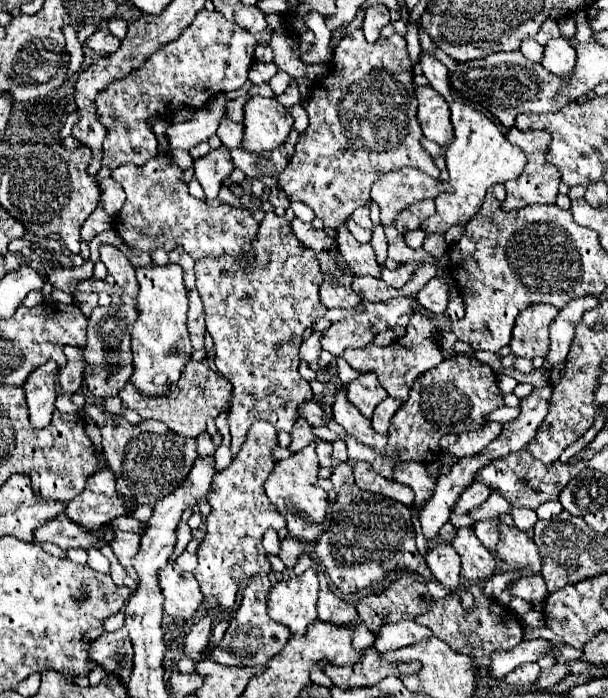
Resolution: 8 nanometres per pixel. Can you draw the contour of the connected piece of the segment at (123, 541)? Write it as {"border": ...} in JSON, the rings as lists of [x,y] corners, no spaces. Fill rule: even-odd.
{"border":[[[115,532],[115,540],[113,540],[109,546],[113,548],[117,560],[123,564],[125,572],[127,572],[133,580],[137,580],[137,572],[135,572],[131,560],[133,560],[133,556],[139,552],[141,538],[135,536],[133,532]]]}

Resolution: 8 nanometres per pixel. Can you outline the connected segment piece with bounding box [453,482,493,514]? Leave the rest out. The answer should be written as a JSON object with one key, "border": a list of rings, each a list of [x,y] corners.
{"border":[[[473,482],[471,486],[465,488],[465,492],[459,496],[457,504],[453,506],[453,514],[467,514],[471,512],[473,508],[481,506],[489,496],[491,496],[491,488],[481,484],[481,482]]]}

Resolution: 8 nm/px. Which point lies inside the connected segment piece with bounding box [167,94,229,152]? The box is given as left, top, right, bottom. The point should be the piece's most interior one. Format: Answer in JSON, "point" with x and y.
{"point":[185,135]}

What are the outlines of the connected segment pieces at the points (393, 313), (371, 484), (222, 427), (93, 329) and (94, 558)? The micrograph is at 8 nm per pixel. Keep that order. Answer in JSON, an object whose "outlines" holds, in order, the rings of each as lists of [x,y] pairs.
{"outlines":[[[[403,296],[403,298],[394,298],[387,302],[365,302],[365,312],[363,314],[355,314],[355,316],[347,316],[341,322],[333,322],[325,332],[323,332],[323,340],[321,346],[323,350],[329,350],[333,356],[341,356],[341,352],[349,346],[367,346],[371,344],[371,340],[375,338],[375,334],[379,334],[388,329],[395,328],[397,320],[403,314],[411,314],[411,310],[417,308],[417,300],[411,296]]],[[[347,460],[347,464],[353,468],[353,476],[355,476],[355,484],[361,488],[361,490],[367,490],[367,492],[373,492],[373,494],[381,494],[381,496],[387,496],[387,498],[393,498],[393,500],[399,500],[401,504],[405,506],[411,506],[413,504],[413,492],[411,488],[403,486],[403,484],[397,484],[393,480],[387,480],[385,476],[377,474],[371,464],[367,462],[359,462],[359,460]]],[[[223,412],[221,413],[216,419],[215,424],[219,433],[223,437],[222,444],[230,445],[231,436],[229,431],[229,423],[228,423],[228,413]]],[[[111,304],[107,308],[95,308],[89,318],[87,346],[83,348],[89,362],[85,372],[85,384],[97,398],[119,396],[127,380],[131,378],[131,326],[137,320],[137,308],[127,304]]],[[[91,548],[89,552],[89,560],[87,564],[93,568],[93,570],[99,570],[99,572],[109,572],[109,560],[97,550],[97,548]]]]}

